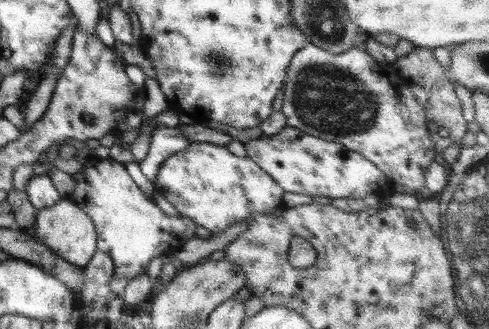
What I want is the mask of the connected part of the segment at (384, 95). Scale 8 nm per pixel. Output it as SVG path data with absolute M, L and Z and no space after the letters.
M307 43L306 47L302 47L302 50L294 55L286 72L284 86L286 88L281 112L286 116L288 126L356 151L374 163L390 181L403 185L406 189L412 189L414 193L415 190L418 193L425 187L426 168L435 161L434 142L429 136L425 113L412 112L404 105L402 91L404 87L412 86L412 83L402 83L394 64L378 63L365 49L358 47L334 55L326 49Z

